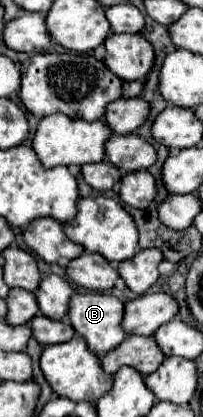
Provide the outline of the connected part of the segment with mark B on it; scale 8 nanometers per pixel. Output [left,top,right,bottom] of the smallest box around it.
[67,294,125,356]

